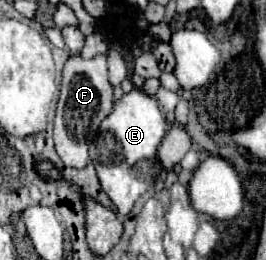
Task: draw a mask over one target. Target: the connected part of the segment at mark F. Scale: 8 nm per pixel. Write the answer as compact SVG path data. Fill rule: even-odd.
M79 54L71 56L63 68L63 84L53 128L55 150L67 166L83 168L89 162L89 144L95 138L101 120L111 112L113 102L113 88L107 78L107 58L103 54L93 56L89 60L81 58Z

